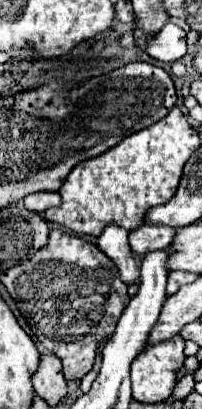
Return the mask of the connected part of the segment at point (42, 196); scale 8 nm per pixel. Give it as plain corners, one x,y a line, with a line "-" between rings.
39,191
39,193
31,193
23,199
23,205
25,209
29,211
35,211
35,213
43,213
45,209
49,207
57,207
61,203
61,197
59,193
53,193
53,191

